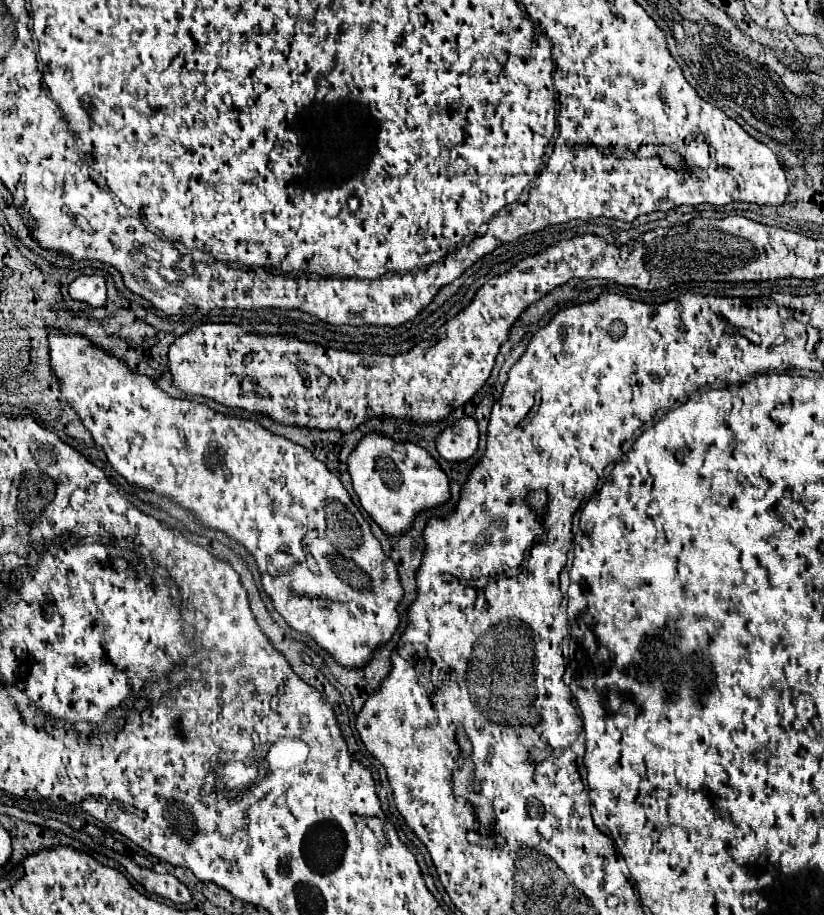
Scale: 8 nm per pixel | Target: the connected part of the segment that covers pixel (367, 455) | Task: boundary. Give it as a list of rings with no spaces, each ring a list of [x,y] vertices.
[[[368,432],[358,440],[348,456],[348,472],[362,508],[390,534],[400,534],[420,510],[444,504],[450,498],[446,474],[424,448],[410,442],[396,442],[382,432]]]

